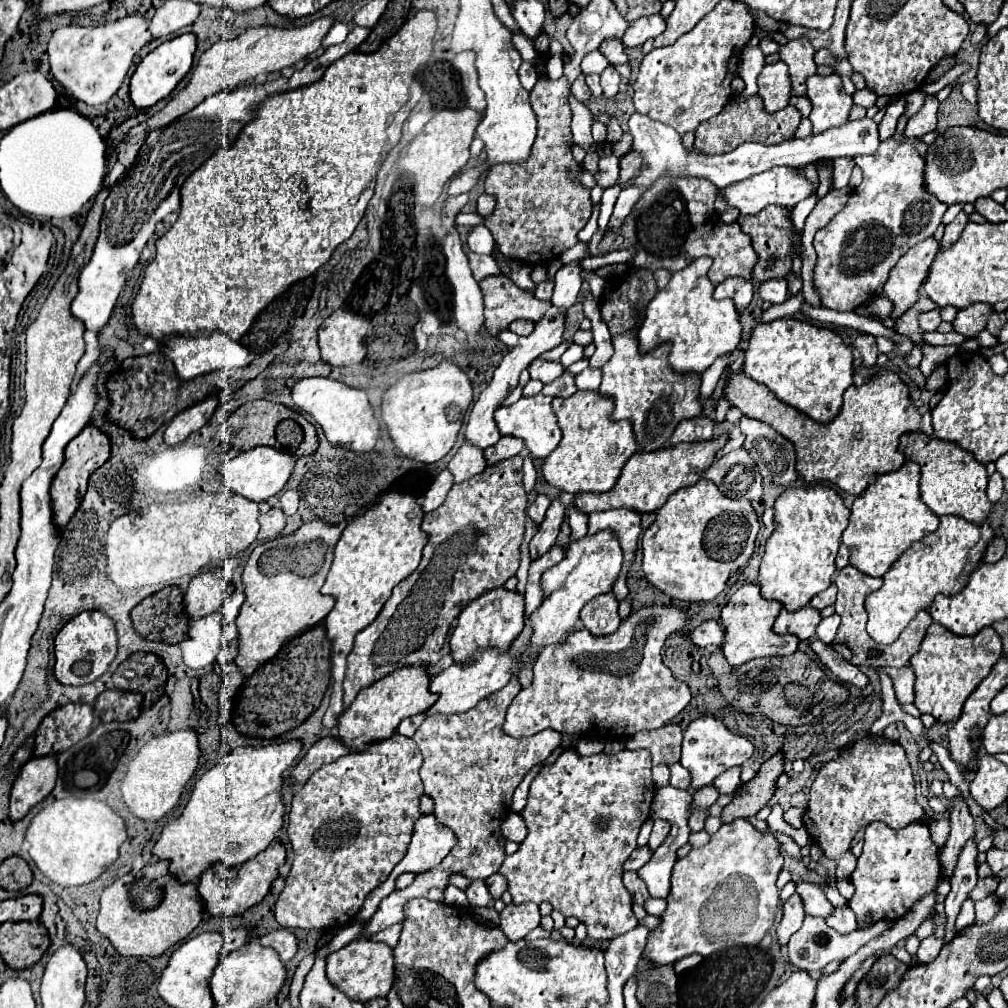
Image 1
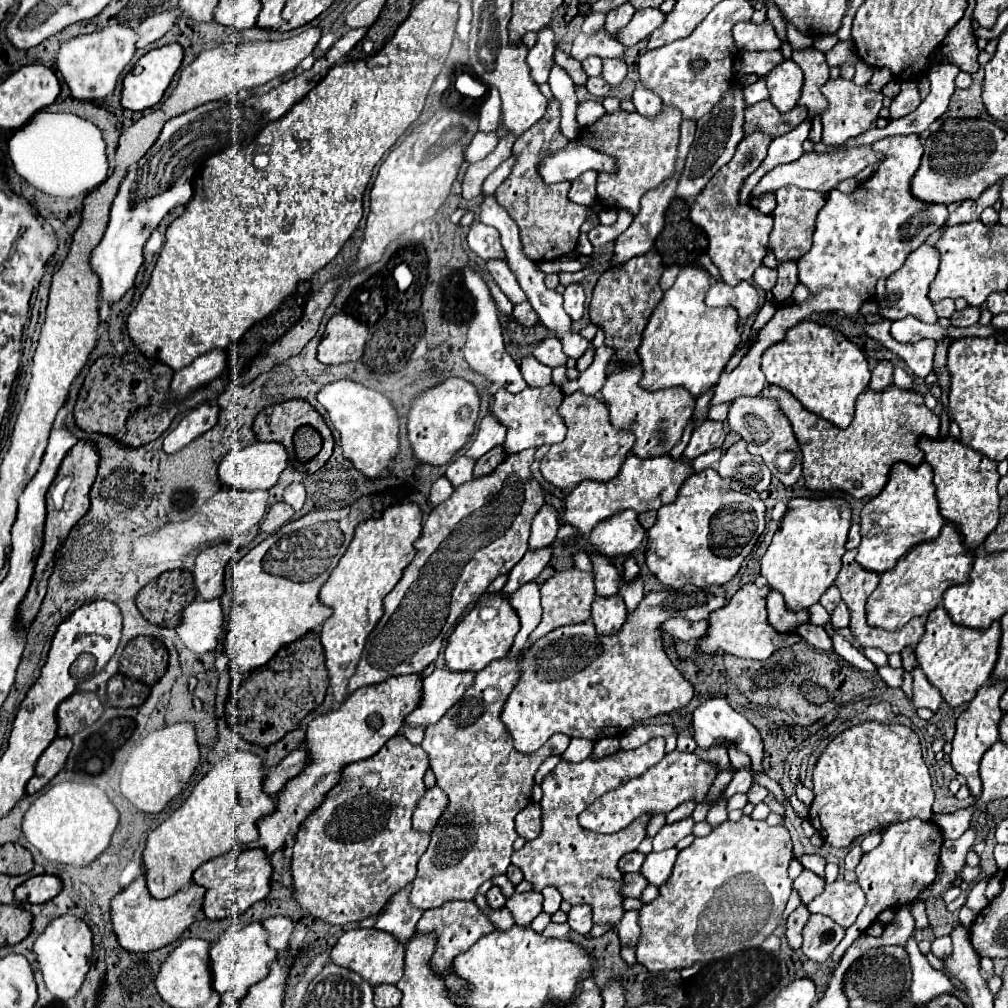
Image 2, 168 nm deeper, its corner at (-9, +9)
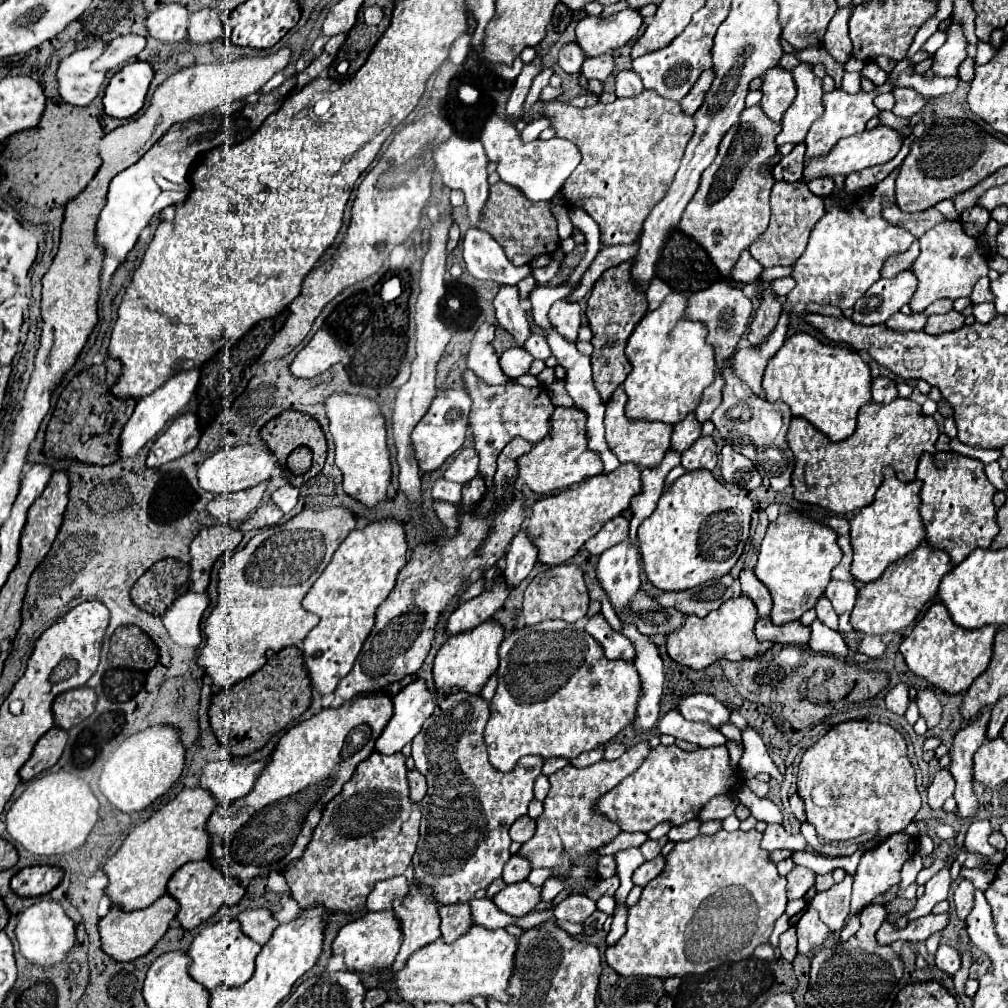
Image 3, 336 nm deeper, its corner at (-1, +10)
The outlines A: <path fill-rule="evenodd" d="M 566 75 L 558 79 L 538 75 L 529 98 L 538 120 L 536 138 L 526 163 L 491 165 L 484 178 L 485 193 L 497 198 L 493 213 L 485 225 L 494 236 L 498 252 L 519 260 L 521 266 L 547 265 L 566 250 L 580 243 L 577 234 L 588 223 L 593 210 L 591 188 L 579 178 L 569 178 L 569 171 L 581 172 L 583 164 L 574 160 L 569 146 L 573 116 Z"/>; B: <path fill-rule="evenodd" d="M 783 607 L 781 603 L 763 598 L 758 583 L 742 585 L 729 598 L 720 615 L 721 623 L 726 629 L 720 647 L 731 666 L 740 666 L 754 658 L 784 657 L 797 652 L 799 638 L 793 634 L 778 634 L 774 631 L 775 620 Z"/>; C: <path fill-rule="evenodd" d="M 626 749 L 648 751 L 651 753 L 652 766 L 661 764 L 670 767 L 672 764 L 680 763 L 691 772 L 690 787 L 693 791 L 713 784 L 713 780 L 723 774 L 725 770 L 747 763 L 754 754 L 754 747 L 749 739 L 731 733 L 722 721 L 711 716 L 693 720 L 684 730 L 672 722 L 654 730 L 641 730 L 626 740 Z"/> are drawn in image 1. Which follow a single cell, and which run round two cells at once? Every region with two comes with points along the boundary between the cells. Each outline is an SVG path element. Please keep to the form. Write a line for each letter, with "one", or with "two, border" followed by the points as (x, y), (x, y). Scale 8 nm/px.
A: one
B: one
C: two, border (683, 730), (681, 746), (680, 762)

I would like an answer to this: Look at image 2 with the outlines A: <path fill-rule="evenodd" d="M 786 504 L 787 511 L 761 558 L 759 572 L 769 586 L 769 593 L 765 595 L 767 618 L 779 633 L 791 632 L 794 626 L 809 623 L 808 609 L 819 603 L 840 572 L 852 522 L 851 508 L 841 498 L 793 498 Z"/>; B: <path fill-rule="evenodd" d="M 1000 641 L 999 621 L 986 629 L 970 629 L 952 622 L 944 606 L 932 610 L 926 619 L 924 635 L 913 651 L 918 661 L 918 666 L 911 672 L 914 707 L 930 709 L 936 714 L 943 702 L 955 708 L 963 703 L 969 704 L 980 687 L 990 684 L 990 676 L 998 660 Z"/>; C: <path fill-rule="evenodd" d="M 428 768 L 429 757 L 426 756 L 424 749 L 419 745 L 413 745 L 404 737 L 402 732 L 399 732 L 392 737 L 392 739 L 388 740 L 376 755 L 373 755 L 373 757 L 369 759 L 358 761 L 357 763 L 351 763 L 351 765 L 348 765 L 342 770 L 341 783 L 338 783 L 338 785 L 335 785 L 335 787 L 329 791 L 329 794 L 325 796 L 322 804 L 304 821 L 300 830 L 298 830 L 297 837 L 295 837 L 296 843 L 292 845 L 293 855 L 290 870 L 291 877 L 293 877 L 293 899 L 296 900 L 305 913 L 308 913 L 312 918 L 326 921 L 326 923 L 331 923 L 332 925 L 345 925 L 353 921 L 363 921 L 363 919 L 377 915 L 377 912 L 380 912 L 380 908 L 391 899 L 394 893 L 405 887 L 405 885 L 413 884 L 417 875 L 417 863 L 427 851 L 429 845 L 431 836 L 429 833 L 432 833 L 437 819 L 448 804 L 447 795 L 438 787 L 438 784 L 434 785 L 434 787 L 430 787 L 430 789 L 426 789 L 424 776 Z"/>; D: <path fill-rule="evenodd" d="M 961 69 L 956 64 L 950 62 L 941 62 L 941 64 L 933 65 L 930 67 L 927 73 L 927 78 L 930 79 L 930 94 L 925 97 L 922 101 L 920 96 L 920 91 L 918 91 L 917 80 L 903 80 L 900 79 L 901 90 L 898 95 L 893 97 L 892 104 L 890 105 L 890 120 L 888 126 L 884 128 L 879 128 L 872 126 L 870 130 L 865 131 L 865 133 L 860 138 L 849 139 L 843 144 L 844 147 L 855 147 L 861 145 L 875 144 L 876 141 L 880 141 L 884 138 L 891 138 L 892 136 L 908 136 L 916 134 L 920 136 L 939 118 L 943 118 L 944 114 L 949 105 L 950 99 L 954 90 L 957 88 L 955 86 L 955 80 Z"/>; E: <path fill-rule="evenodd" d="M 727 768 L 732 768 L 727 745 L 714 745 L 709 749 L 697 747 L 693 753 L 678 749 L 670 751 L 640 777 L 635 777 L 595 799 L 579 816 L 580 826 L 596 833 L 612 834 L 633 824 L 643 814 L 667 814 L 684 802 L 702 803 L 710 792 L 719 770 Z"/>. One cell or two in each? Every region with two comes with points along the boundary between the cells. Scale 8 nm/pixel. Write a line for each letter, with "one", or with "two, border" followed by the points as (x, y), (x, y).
A: two, border (769, 588), (775, 588), (780, 593), (784, 605), (789, 610), (807, 610)
B: two, border (918, 665), (925, 677), (940, 692), (944, 701)
C: two, border (426, 789), (415, 804), (411, 815), (411, 822), (416, 828), (428, 833)
D: two, border (922, 101), (910, 112), (891, 119)
E: two, border (693, 752), (702, 759), (715, 762), (719, 769)

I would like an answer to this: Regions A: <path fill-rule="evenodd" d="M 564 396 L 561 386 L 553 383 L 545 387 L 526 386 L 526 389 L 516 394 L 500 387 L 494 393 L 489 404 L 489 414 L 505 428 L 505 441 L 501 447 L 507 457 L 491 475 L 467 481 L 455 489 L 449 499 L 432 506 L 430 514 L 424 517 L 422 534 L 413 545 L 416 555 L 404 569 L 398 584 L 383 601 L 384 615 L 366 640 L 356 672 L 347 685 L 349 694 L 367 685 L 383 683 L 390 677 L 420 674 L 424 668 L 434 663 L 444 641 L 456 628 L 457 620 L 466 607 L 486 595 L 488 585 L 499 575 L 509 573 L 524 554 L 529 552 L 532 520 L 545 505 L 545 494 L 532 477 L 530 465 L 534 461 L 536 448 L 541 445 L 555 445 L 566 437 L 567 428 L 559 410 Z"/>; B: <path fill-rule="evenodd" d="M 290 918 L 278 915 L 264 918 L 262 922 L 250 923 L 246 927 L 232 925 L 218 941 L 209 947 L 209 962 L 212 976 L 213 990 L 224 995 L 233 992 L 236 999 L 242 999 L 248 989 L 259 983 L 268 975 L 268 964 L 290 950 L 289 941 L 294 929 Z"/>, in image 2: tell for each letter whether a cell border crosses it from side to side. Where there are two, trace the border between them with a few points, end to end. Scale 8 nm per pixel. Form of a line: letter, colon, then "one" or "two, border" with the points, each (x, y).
A: two, border (535, 448), (528, 447), (518, 452), (507, 454)
B: two, border (261, 922), (260, 924), (267, 935), (266, 942), (279, 953)

